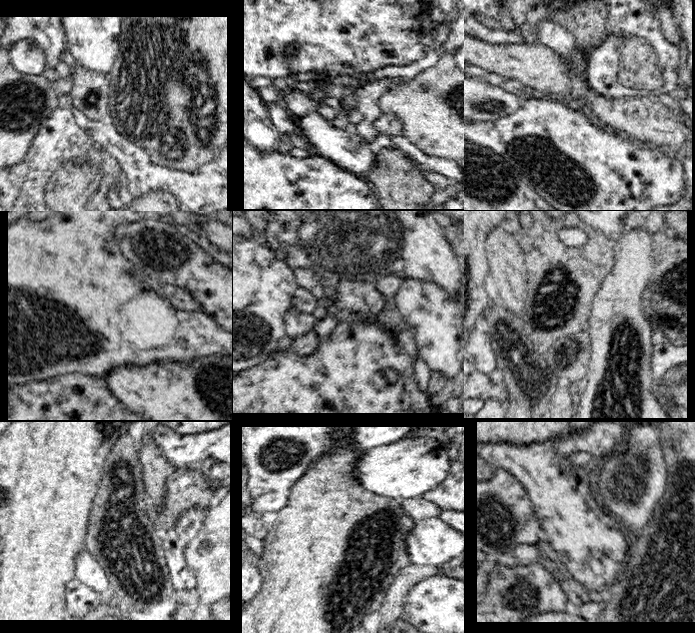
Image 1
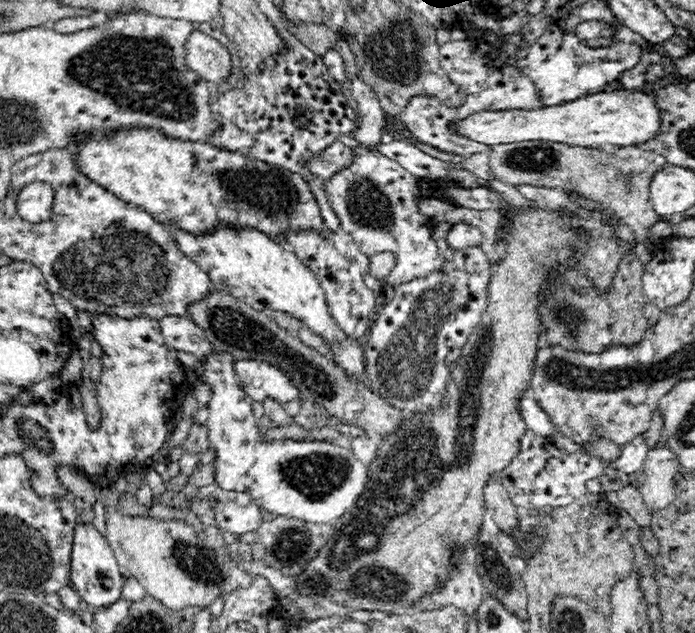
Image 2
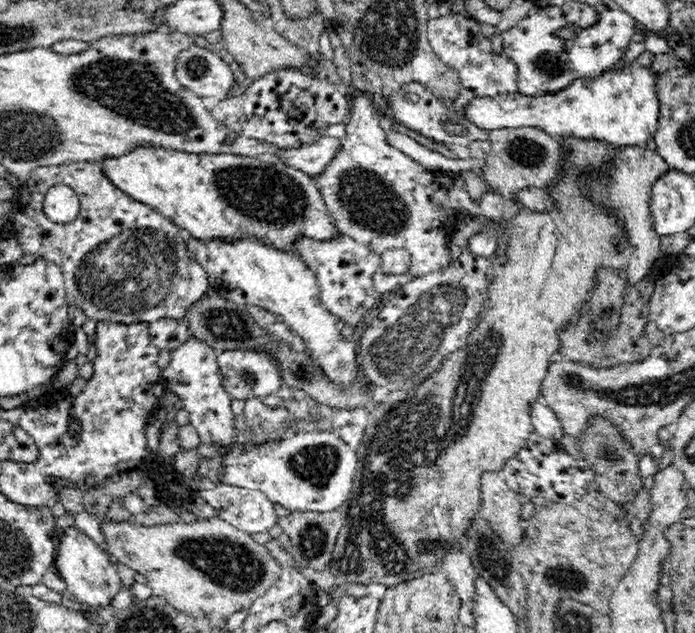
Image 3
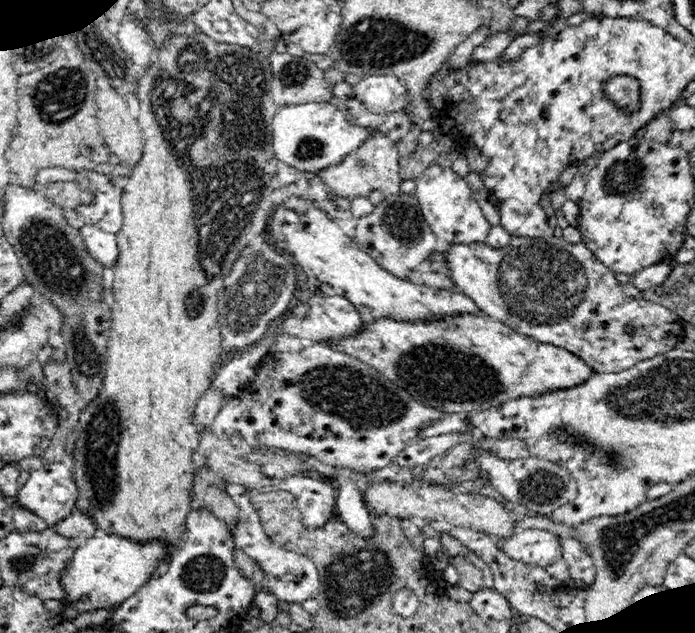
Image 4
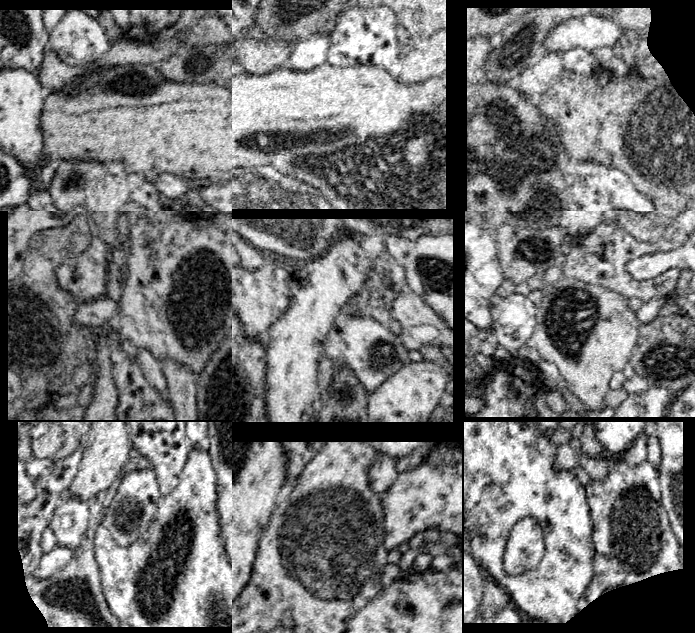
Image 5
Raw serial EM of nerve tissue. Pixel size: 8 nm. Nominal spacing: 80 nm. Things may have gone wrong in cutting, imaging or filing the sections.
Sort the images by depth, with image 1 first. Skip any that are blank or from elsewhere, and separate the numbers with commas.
1, 4, 5, 3, 2

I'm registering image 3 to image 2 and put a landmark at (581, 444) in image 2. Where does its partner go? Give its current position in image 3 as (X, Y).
(589, 451)

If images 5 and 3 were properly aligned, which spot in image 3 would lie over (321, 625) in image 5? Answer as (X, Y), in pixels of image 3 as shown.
(67, 242)

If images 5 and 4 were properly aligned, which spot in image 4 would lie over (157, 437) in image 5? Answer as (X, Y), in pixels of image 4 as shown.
(473, 462)

